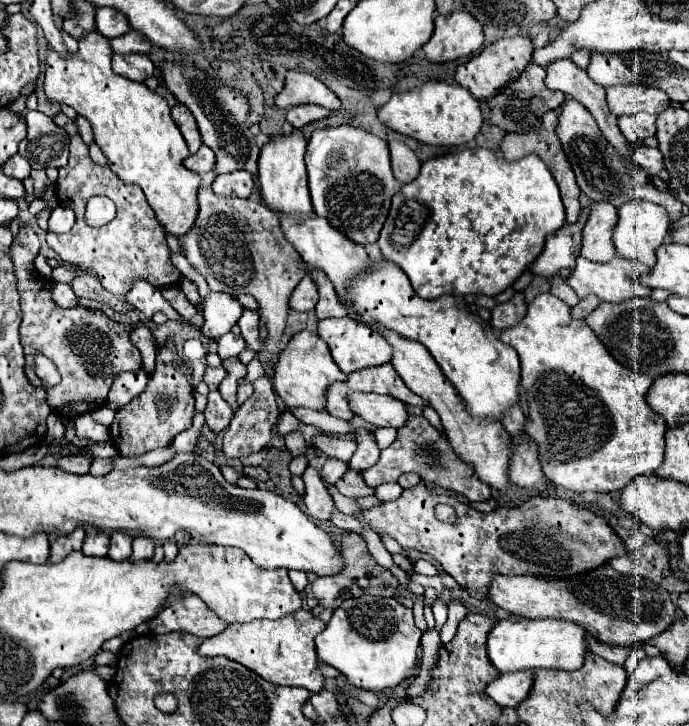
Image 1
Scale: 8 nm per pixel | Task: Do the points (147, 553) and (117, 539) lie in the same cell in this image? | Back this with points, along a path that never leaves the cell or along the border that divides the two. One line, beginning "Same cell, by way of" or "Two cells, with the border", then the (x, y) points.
Two cells, with the border (130, 559), (132, 553), (132, 542), (134, 538)

